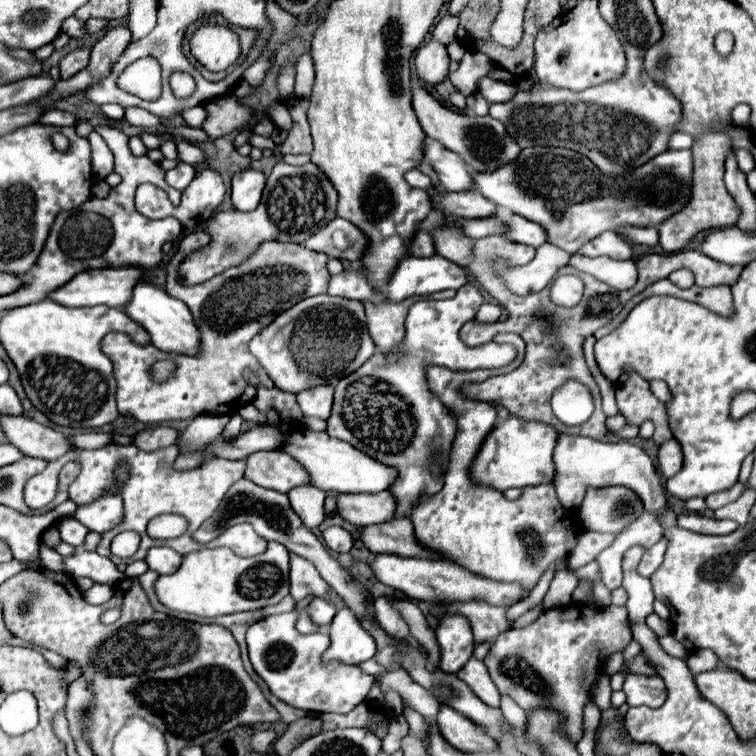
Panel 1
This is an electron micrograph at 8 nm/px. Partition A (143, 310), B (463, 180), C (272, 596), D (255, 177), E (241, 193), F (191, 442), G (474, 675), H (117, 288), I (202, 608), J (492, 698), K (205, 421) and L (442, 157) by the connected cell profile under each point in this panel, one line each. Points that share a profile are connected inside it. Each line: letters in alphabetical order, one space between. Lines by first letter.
A
B L
C I
D E
F K
G J
H

